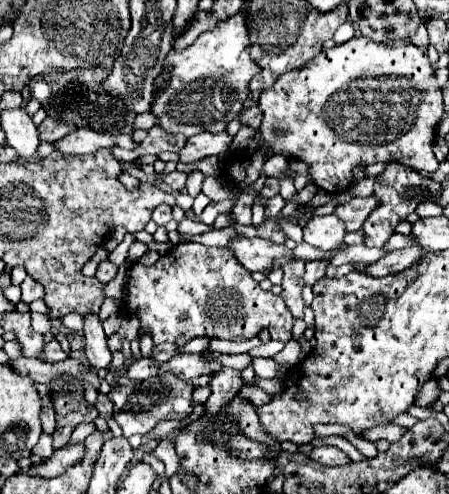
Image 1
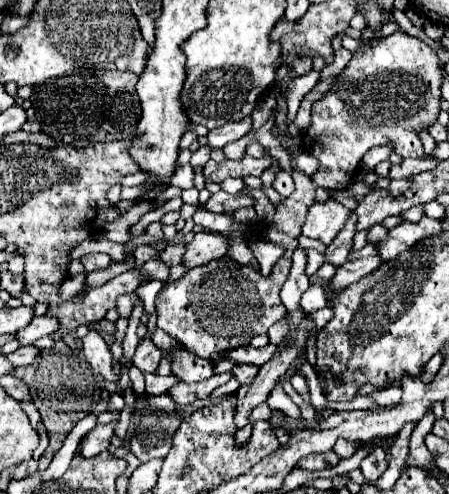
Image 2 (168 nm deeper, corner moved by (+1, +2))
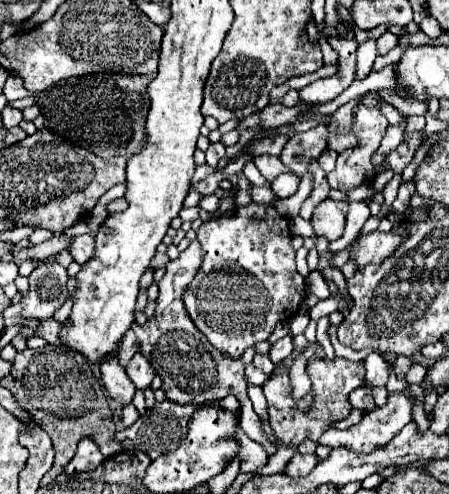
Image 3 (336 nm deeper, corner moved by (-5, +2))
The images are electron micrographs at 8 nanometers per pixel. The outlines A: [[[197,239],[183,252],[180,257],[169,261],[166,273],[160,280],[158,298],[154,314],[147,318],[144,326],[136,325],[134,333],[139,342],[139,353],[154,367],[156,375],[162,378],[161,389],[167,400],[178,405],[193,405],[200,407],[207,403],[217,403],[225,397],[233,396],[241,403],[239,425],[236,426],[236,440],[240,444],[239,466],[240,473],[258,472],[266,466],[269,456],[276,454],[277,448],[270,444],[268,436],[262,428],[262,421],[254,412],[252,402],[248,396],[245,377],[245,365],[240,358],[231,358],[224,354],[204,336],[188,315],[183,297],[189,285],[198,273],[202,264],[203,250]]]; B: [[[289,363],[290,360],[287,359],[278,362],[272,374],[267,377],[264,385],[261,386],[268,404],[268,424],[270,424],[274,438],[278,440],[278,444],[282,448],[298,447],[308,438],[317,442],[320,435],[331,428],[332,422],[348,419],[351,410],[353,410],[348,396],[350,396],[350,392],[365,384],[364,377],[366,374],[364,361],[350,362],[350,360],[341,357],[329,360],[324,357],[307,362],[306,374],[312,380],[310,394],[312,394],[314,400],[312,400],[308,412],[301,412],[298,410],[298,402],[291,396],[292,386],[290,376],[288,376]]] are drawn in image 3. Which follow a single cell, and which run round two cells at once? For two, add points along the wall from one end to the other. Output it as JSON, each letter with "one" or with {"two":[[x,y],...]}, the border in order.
{"A":{"two":[[239,424],[239,427],[249,437],[257,441],[269,455]]},"B":"one"}

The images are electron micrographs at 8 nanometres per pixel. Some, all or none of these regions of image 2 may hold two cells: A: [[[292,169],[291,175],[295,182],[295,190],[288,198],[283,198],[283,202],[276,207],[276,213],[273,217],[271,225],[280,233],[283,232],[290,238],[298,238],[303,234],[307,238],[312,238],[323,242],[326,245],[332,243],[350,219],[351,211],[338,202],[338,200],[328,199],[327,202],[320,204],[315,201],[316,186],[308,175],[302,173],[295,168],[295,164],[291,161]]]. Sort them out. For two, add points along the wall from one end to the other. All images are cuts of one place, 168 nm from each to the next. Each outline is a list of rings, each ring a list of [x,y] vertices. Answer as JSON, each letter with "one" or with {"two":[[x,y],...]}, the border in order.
{"A":{"two":[[314,202],[307,210],[305,221],[301,226],[301,233]]}}

